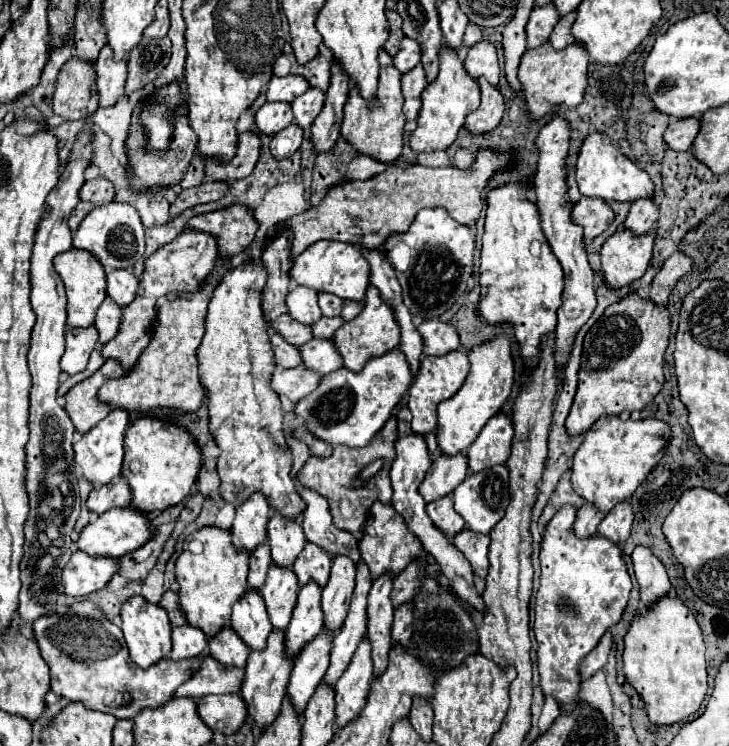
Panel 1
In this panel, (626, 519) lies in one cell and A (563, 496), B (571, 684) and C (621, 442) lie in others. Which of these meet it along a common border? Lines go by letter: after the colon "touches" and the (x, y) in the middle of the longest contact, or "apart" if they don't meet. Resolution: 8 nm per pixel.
A: apart
B: touches (609, 539)
C: touches (608, 513)

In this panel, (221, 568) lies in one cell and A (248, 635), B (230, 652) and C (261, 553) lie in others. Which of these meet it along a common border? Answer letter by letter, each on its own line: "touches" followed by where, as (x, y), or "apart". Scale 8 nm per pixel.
A: touches (234, 603)
B: touches (219, 630)
C: touches (247, 570)

